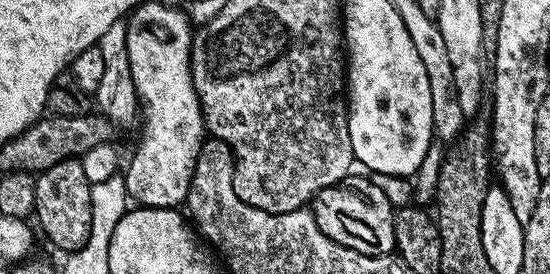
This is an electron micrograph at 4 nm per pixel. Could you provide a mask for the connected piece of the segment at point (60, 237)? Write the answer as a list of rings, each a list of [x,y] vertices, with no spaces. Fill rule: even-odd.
[[[69,157],[43,173],[35,176],[34,213],[38,217],[37,228],[58,249],[73,251],[84,247],[90,235],[92,223],[89,179],[84,175],[84,167],[77,157]]]

